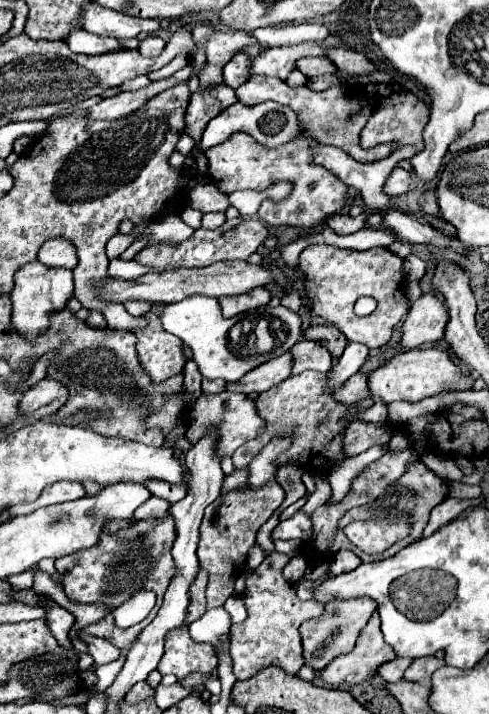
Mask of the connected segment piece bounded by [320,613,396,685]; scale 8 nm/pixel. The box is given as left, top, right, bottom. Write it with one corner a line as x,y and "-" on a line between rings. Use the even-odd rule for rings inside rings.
374,613
368,625
362,629
352,653
336,657
326,669
320,671
320,679
328,685
356,685
372,677
378,665
392,661
396,657
394,649
382,639
380,617

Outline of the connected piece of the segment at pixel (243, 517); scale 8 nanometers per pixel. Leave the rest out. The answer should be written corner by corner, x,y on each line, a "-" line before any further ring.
276,483
264,485
264,489
244,489
244,493
236,493
236,489
232,489
212,501
212,505
208,505
200,525
200,541
196,551
200,567
208,573
208,607
222,607
224,601
234,595
234,581
244,571
246,555
248,549
256,543
258,529
272,517
272,513
282,505
282,501
284,489
280,487
280,483

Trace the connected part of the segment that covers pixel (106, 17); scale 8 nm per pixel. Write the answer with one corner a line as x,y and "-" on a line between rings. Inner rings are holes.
96,1
84,5
80,17
82,17
82,29
114,39
130,39
130,37
138,37
140,33
152,35
162,27
158,19
128,17
112,9
104,9
102,5
96,5

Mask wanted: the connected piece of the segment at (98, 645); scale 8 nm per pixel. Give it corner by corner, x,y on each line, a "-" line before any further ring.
84,637
84,641
88,643
88,653
94,657
96,665
106,665
120,659
120,649
112,647
108,641
100,637

